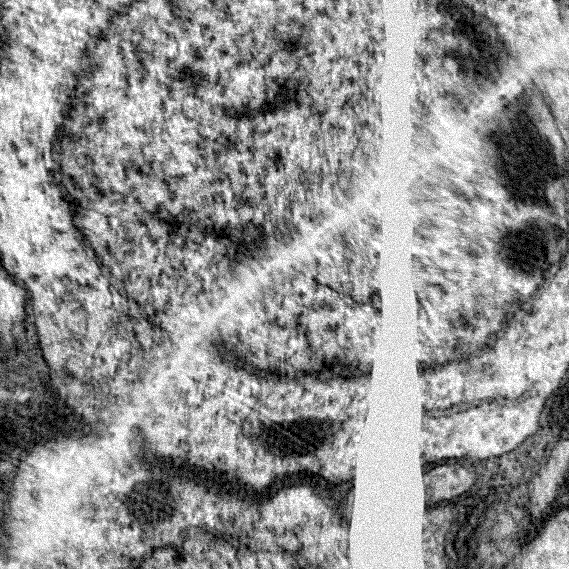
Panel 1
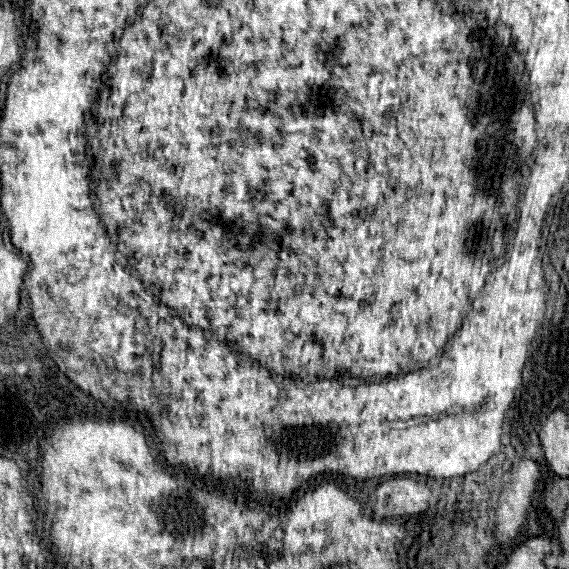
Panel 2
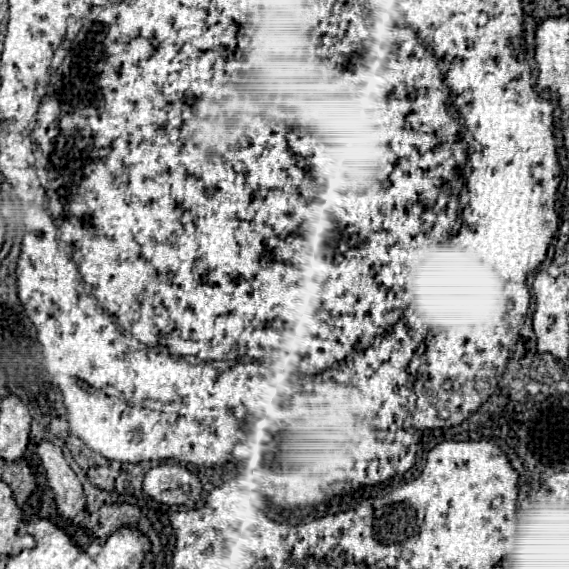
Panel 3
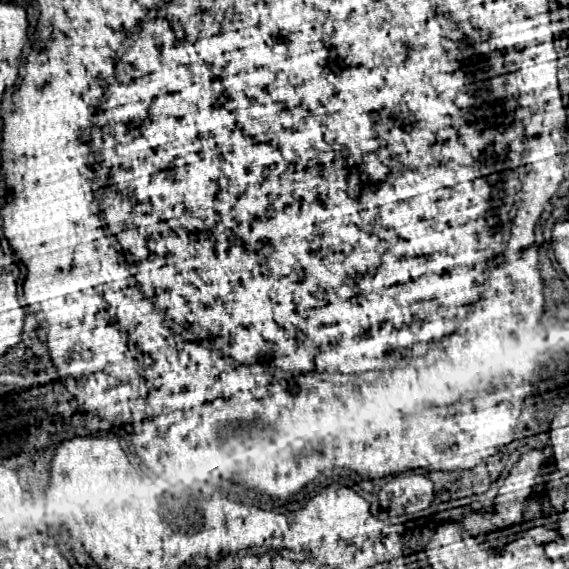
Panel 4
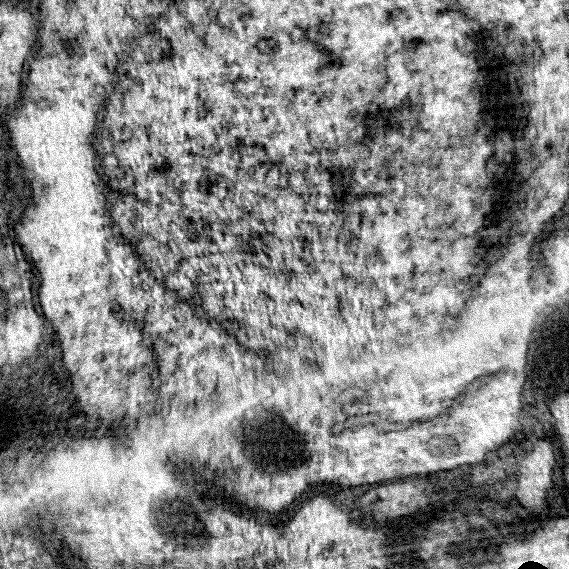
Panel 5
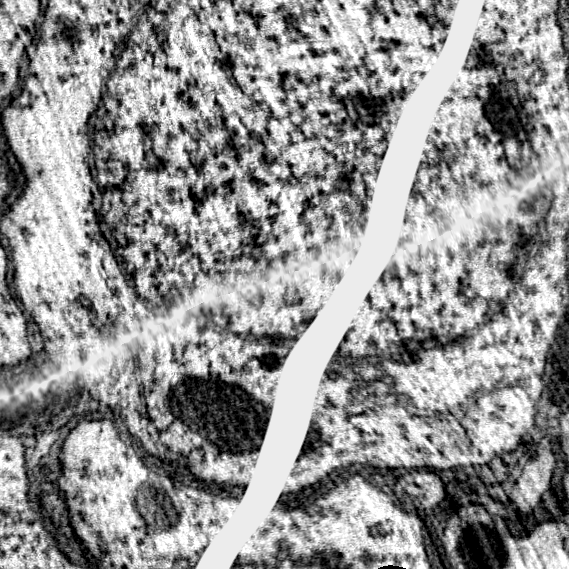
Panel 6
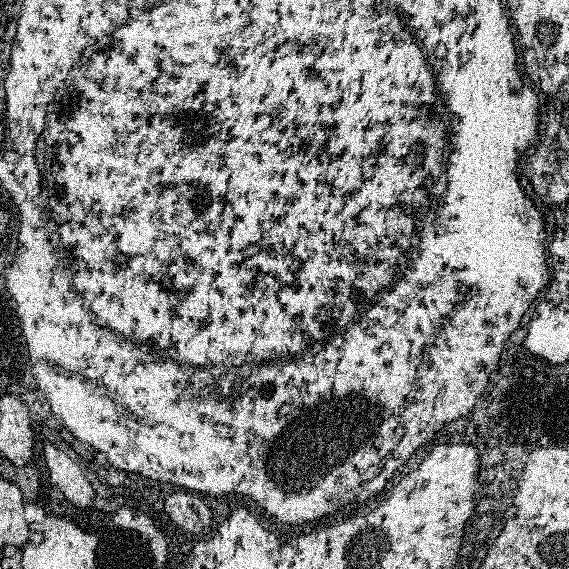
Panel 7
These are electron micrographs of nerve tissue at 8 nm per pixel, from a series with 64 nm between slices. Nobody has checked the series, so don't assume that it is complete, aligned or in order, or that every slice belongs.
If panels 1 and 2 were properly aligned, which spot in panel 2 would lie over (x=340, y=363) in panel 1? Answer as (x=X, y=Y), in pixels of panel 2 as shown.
(x=351, y=373)

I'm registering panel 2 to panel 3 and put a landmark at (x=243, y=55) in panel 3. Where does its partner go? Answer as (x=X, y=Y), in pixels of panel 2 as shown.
(x=332, y=70)

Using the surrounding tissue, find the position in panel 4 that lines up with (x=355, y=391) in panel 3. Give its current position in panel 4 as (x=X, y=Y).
(x=199, y=382)

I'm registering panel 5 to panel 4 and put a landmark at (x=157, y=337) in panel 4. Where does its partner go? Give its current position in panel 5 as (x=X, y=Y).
(x=171, y=319)

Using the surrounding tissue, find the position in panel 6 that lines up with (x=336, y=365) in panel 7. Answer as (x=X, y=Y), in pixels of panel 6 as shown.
(x=203, y=344)

